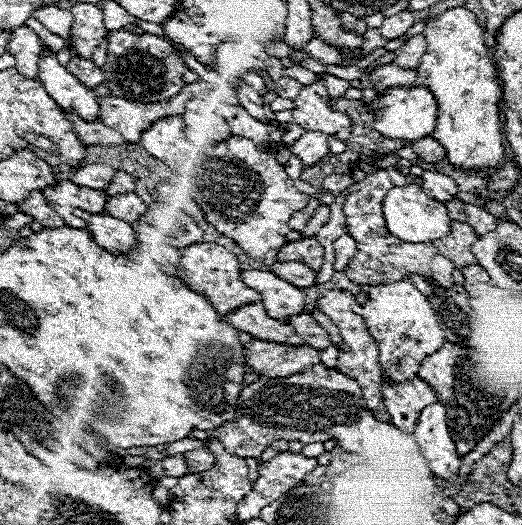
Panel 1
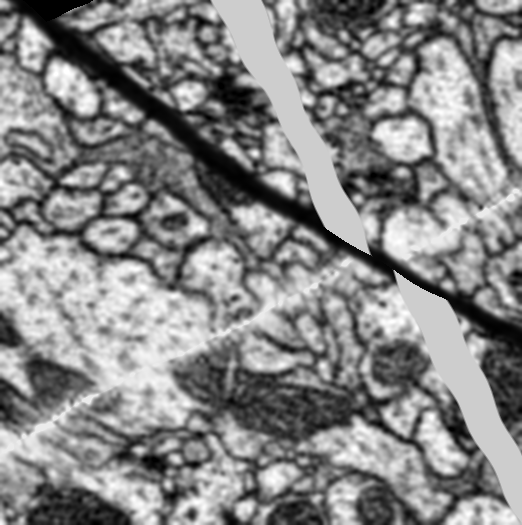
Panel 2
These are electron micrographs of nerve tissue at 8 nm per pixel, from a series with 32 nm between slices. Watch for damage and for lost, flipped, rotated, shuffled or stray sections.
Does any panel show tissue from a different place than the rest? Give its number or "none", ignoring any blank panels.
none

